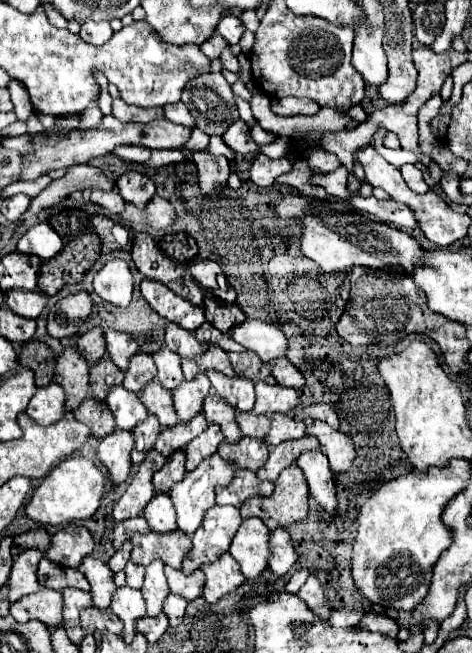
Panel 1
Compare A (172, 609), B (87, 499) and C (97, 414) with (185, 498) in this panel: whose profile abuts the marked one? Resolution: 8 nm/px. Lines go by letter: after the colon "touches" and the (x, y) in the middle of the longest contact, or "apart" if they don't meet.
A: apart
B: apart
C: apart

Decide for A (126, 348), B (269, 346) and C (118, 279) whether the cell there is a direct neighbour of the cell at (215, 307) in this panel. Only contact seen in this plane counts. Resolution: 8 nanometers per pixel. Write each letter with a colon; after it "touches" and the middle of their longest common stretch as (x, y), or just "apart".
A: apart
B: touches (237, 323)
C: apart

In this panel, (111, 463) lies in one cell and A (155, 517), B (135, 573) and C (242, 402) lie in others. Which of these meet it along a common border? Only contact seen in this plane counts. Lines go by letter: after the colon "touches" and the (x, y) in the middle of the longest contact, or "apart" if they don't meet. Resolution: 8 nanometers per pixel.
A: apart
B: apart
C: apart

